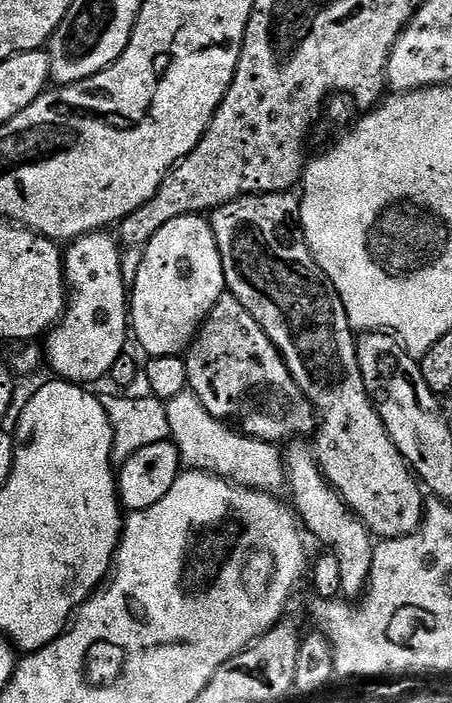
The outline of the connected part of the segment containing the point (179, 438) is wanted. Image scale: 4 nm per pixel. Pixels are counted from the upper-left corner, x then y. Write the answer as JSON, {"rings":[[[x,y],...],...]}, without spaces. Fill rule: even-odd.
{"rings":[[[185,389],[165,405],[170,435],[180,451],[181,463],[187,469],[210,472],[241,484],[243,488],[255,488],[257,492],[276,494],[280,487],[285,487],[285,457],[277,445],[269,444],[267,440],[255,440],[223,420],[213,418],[191,389]]]}

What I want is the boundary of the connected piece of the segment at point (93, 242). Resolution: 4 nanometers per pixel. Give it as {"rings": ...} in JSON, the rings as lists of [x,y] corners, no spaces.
{"rings":[[[107,231],[91,232],[71,241],[63,253],[64,282],[67,288],[66,307],[56,327],[48,333],[46,343],[46,364],[53,368],[55,375],[70,384],[92,386],[95,380],[104,380],[110,366],[119,356],[125,355],[124,348],[130,344],[130,288],[124,284],[124,272],[120,269],[121,245],[115,235]]]}

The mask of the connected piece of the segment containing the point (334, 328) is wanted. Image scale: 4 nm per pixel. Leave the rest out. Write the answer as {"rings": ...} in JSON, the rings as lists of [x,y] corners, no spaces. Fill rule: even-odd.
{"rings":[[[292,190],[287,192],[259,192],[256,196],[239,196],[234,202],[215,209],[211,213],[210,223],[214,230],[214,238],[218,242],[218,250],[222,254],[222,270],[224,271],[227,291],[231,292],[234,298],[238,298],[238,302],[242,302],[242,306],[246,306],[250,318],[254,318],[254,322],[258,322],[258,326],[262,326],[266,338],[270,338],[270,342],[274,342],[274,346],[282,354],[294,382],[304,391],[304,397],[312,403],[313,408],[318,413],[318,427],[314,433],[314,441],[316,440],[314,453],[325,479],[336,489],[341,499],[359,517],[361,523],[368,528],[373,537],[380,540],[393,540],[394,538],[409,536],[424,518],[426,496],[418,483],[417,477],[410,471],[408,463],[404,461],[402,454],[394,446],[390,434],[386,434],[386,426],[378,414],[376,405],[368,397],[368,387],[366,382],[362,382],[362,370],[358,366],[357,333],[354,331],[352,323],[348,321],[346,310],[342,306],[342,298],[334,290],[334,286],[328,280],[328,275],[318,266],[318,262],[306,242],[304,230],[300,227],[300,196]]]}

